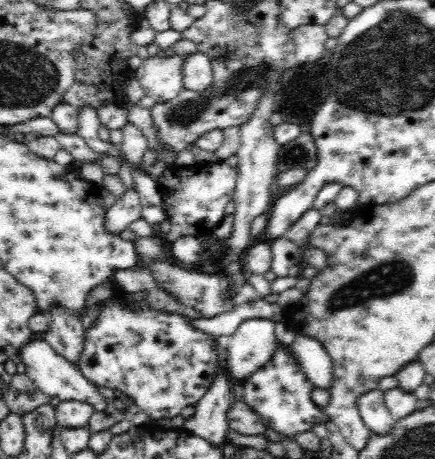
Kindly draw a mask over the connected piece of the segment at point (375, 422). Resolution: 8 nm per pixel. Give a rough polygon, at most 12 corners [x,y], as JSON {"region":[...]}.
{"region":[[379,388],[359,395],[357,408],[372,434],[396,422]]}

